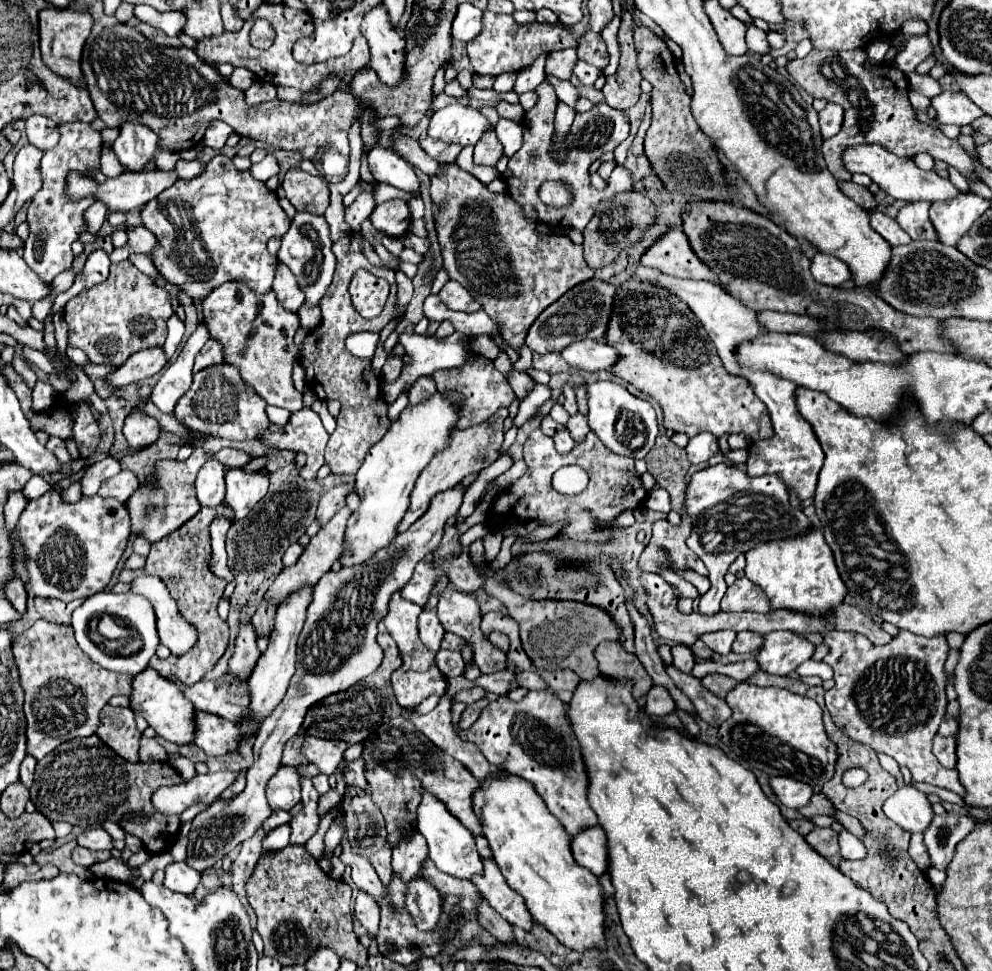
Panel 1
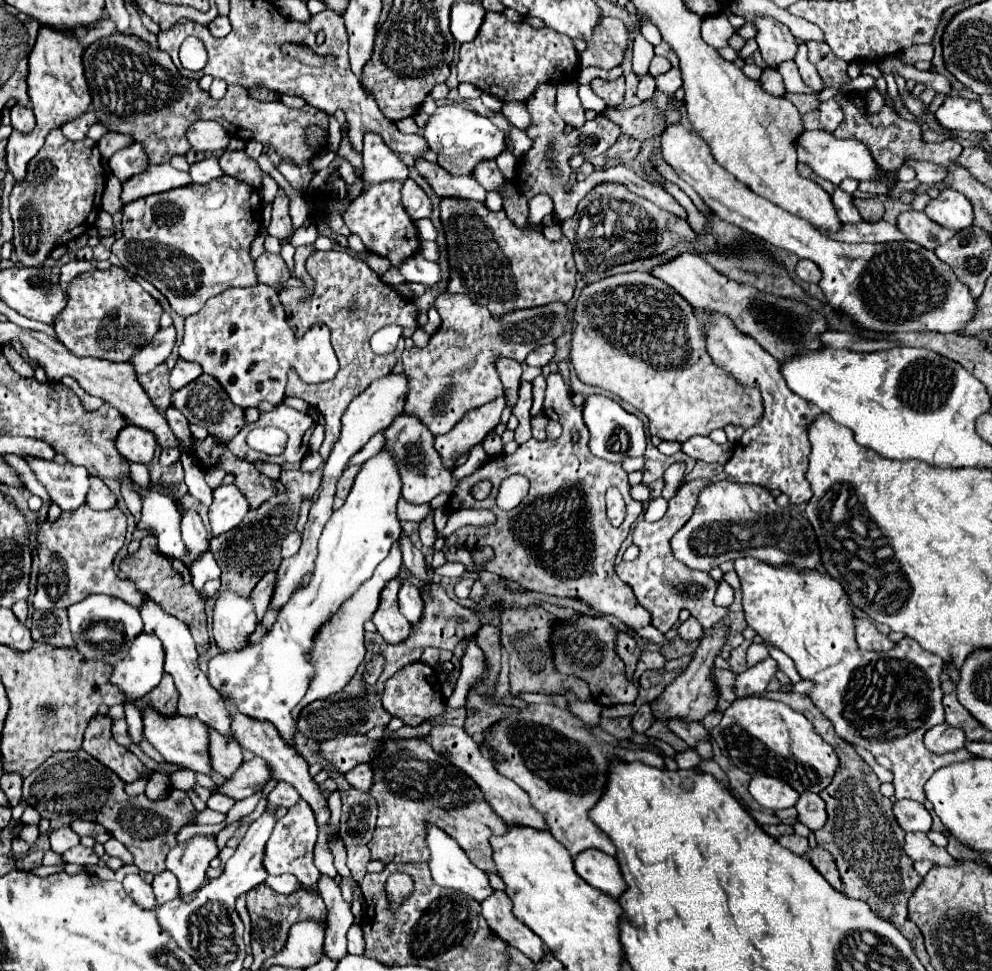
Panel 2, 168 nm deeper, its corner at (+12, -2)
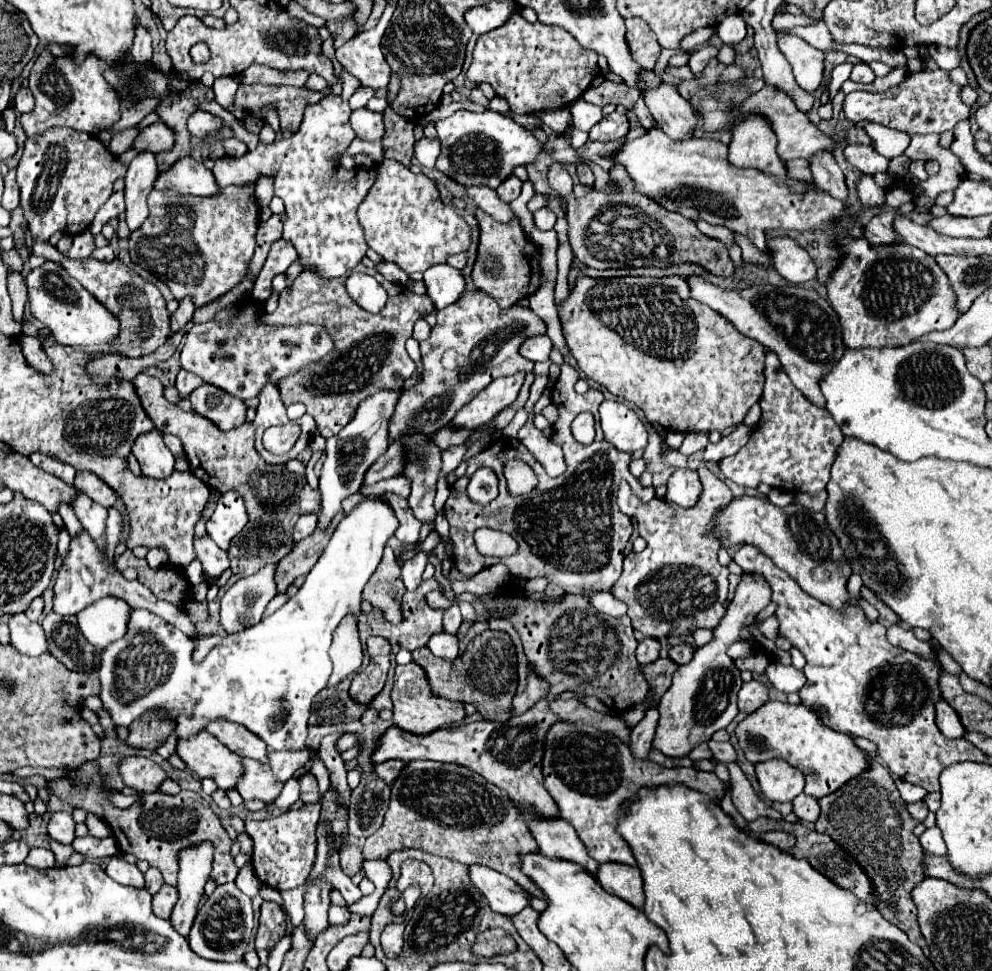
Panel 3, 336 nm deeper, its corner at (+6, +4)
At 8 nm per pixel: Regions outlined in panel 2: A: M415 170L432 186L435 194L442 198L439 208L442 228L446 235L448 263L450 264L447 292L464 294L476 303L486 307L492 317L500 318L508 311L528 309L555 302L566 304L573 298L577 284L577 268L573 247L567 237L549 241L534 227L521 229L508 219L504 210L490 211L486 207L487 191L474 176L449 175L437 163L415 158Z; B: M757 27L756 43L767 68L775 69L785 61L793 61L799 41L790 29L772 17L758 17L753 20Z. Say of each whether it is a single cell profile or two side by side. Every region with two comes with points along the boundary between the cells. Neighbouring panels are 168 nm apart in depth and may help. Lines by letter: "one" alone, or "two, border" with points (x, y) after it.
A: two, border (442, 198), (471, 199), (484, 204)
B: one

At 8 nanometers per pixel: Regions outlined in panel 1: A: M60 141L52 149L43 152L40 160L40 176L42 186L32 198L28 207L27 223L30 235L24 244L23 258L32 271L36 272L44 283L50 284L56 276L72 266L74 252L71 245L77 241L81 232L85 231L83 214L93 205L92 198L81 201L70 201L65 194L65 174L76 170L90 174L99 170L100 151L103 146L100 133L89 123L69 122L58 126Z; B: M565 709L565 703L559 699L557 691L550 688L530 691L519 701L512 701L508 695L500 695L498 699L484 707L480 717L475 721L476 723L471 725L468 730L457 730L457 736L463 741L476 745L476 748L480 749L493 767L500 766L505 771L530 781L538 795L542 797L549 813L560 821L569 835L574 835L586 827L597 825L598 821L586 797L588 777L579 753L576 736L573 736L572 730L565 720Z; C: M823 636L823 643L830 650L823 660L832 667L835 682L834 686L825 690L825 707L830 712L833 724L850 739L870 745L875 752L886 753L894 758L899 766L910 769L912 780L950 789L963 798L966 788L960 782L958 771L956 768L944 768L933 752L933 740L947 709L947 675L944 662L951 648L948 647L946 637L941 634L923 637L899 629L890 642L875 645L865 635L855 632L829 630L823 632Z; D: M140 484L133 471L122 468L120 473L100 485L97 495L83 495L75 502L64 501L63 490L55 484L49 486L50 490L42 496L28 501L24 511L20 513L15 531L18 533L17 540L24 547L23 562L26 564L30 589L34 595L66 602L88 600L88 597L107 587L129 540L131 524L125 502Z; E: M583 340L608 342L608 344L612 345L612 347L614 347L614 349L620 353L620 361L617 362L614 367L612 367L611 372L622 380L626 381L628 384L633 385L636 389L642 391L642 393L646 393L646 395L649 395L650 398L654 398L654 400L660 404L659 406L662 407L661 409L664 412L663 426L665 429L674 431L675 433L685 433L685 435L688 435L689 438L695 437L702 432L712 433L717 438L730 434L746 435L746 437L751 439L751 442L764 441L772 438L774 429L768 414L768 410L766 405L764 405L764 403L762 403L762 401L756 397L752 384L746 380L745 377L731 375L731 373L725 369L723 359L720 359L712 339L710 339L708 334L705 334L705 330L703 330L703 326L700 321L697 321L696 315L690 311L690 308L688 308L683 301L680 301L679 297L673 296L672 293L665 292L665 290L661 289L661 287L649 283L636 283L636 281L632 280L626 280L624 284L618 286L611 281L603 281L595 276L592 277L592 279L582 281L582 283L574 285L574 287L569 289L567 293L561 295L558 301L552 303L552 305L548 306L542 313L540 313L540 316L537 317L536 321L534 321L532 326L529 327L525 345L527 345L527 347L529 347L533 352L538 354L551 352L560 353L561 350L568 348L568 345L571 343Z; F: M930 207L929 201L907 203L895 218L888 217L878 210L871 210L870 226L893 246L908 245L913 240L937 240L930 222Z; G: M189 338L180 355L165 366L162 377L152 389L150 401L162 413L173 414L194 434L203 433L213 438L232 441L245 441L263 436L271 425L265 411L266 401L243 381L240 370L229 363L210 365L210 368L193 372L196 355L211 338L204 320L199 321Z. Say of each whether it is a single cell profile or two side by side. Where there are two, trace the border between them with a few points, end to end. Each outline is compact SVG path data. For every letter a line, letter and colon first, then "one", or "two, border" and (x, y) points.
A: one
B: one
C: one
D: two, border (97, 495), (113, 497), (124, 503)
E: two, border (619, 286), (614, 299), (614, 310), (607, 325), (605, 340)
F: two, border (895, 218), (899, 226), (912, 240)
G: two, border (193, 372), (191, 385), (175, 402), (173, 413)

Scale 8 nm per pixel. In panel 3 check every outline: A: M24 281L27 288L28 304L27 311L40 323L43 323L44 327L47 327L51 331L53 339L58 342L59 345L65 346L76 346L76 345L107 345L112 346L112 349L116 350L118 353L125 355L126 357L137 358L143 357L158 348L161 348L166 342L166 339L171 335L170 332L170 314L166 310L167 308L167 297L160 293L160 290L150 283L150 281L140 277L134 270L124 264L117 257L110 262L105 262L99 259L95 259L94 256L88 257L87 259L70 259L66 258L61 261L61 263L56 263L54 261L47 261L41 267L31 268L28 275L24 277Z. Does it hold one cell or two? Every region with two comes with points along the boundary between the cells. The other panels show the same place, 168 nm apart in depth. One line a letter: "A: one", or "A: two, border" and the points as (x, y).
A: two, border (60, 263), (72, 277), (117, 319), (118, 331), (110, 344)

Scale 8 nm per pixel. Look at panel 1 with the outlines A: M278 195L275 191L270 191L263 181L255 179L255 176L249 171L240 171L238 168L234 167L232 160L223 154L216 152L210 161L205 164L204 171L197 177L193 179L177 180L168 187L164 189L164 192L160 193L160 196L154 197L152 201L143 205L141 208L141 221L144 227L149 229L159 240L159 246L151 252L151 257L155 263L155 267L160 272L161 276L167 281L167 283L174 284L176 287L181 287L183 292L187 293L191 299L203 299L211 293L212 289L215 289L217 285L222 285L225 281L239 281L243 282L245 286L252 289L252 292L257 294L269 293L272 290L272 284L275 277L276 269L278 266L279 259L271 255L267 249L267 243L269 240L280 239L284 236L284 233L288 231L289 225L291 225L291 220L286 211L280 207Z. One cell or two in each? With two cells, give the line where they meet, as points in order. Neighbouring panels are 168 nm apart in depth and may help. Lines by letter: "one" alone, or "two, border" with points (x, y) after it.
A: one

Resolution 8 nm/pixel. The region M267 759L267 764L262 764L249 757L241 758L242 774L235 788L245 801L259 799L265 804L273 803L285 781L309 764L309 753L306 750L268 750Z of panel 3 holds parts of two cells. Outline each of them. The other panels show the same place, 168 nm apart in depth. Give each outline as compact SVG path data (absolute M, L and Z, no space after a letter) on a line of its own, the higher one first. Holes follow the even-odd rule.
M268 750L267 759L274 777L285 782L298 775L304 765L309 764L309 753L306 750Z
M241 758L242 774L238 779L236 790L245 801L251 799L262 800L265 804L274 802L285 782L277 780L269 765L260 761Z

